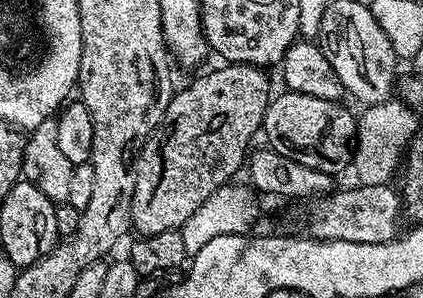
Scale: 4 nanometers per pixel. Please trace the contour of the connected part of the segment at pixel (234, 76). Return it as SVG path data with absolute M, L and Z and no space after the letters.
M221 64L218 70L209 70L206 74L201 74L194 80L190 86L185 86L174 93L173 98L169 102L169 107L165 110L165 121L163 125L154 133L153 137L141 147L137 161L135 163L135 173L133 175L133 199L129 205L129 220L134 231L138 235L158 234L159 232L167 232L168 230L180 230L181 225L191 216L195 216L195 212L203 204L203 200L207 200L207 196L211 196L211 192L215 192L220 186L226 185L230 181L229 178L237 169L244 167L247 162L247 155L250 153L251 145L249 141L253 138L253 133L258 133L259 127L265 121L265 109L271 101L270 95L265 95L269 90L269 78L264 69L260 66L243 66L240 64Z

